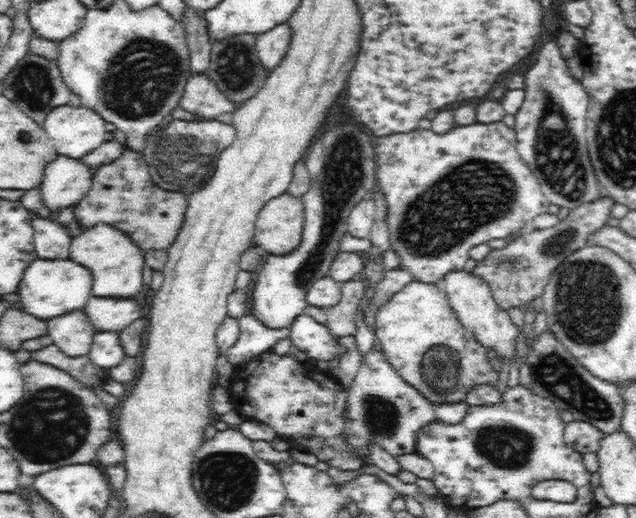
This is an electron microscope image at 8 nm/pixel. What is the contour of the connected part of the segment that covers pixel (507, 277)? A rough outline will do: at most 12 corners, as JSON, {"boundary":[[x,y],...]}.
{"boundary":[[615,201],[492,249],[471,271],[500,307],[541,297],[566,256],[589,245]]}

